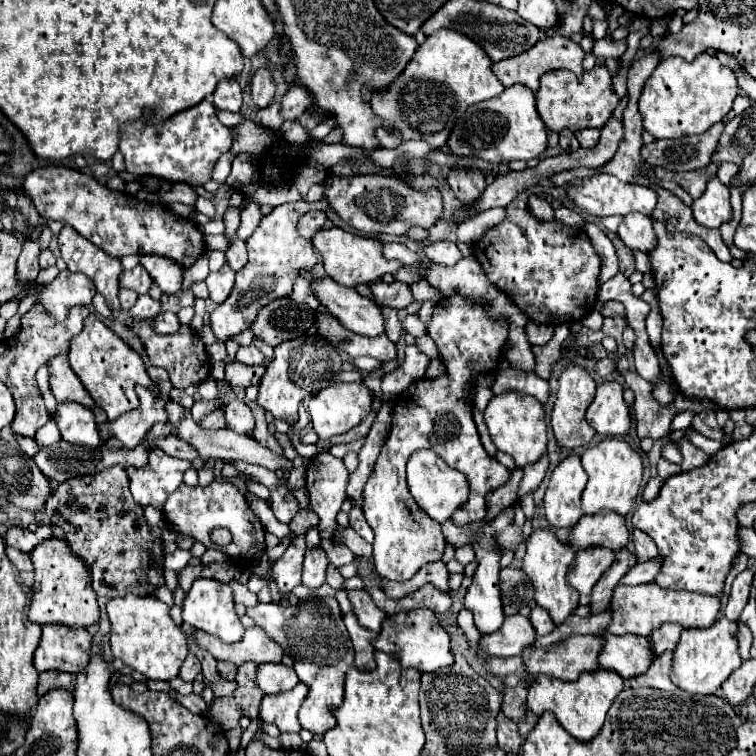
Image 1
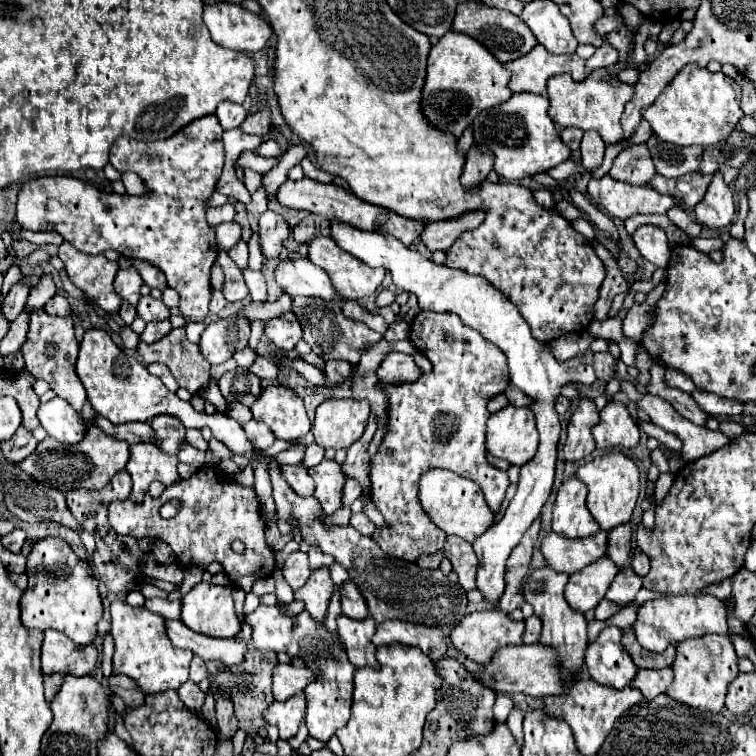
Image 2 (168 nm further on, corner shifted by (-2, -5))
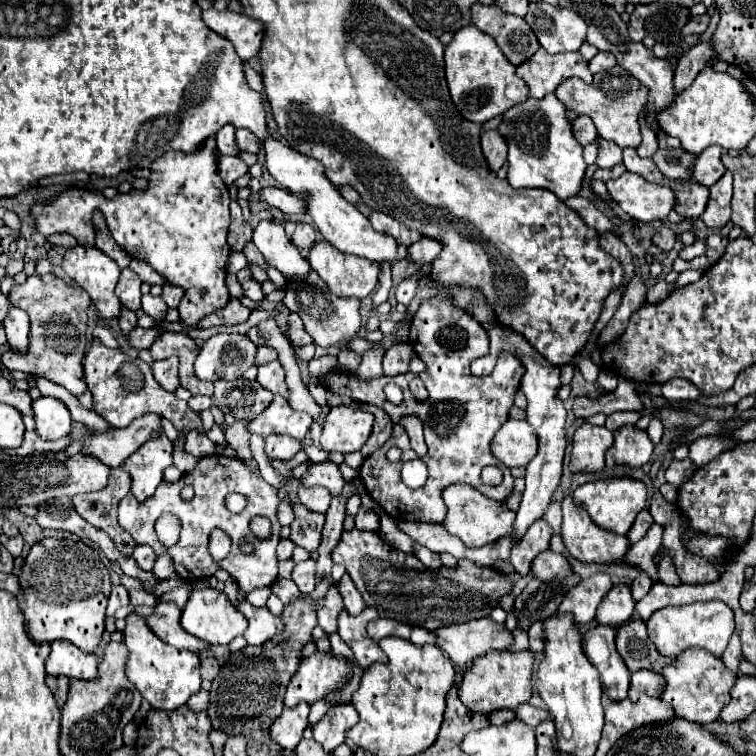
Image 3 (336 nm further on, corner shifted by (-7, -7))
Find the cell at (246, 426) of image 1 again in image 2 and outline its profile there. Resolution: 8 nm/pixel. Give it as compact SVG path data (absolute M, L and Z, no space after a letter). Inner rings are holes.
M250 420L250 422L244 422L244 432L248 434L248 440L256 446L256 448L268 448L276 438L272 434L272 430L268 430L268 426L256 422L256 420Z

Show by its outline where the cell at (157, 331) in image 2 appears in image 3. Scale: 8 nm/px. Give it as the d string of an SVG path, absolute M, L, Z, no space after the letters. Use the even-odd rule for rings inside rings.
M135 326L133 332L127 334L127 340L129 340L129 346L131 348L137 348L137 350L145 350L153 344L153 340L157 338L157 330L153 328L141 328L141 326Z

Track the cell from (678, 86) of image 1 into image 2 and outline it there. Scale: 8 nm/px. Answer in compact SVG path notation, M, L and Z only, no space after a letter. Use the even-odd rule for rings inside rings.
M688 64L664 88L656 102L642 110L642 118L650 122L654 134L664 142L674 142L678 146L710 146L728 138L728 134L736 128L744 114L740 110L740 98L740 86L726 74Z

